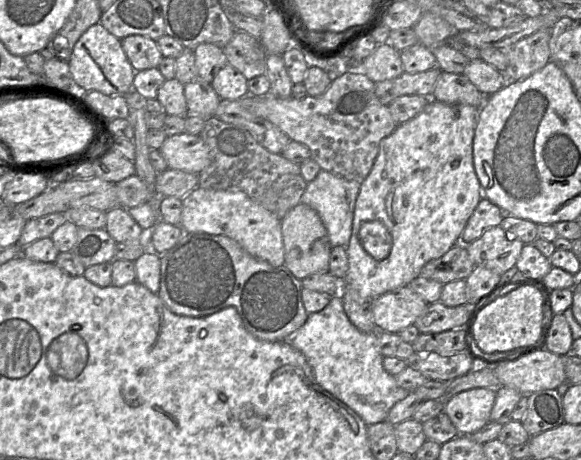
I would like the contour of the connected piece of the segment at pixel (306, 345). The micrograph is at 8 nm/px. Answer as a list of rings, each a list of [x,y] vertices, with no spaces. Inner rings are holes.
[[[339,292],[331,296],[323,310],[309,314],[304,325],[285,341],[305,356],[317,383],[347,404],[366,425],[385,421],[390,409],[409,394],[384,369],[378,331],[366,333],[355,327],[345,313]]]

